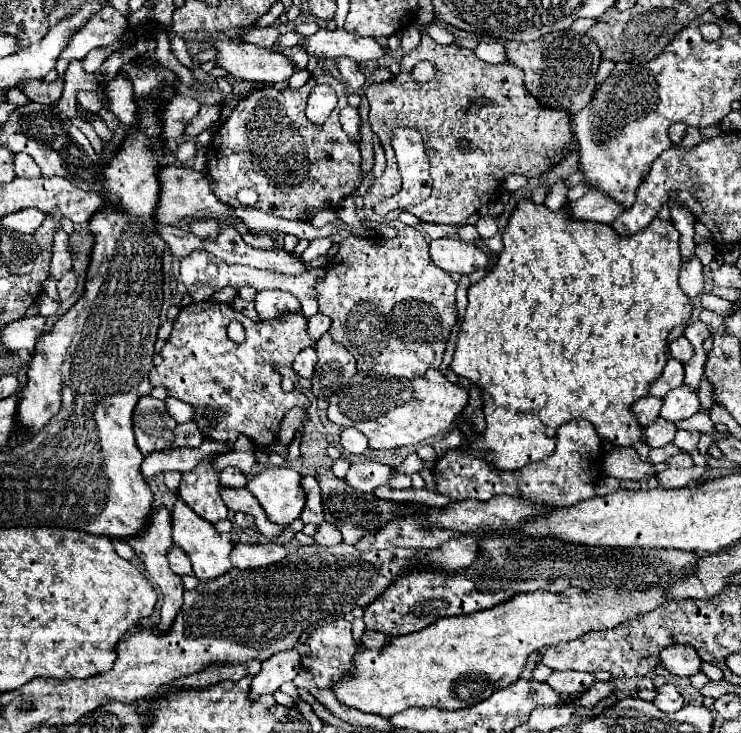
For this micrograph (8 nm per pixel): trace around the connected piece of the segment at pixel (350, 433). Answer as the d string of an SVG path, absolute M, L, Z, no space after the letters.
M347 427L341 431L339 435L339 445L343 447L345 453L353 453L353 455L363 455L367 451L367 441L365 435L359 433L353 427Z

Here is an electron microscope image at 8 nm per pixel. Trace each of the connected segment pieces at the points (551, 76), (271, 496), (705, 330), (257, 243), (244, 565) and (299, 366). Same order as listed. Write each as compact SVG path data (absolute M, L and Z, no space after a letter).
M561 31L561 33L551 33L549 37L531 41L531 43L509 41L505 49L507 49L509 63L525 71L525 87L541 103L549 107L565 109L569 111L569 115L575 115L593 97L591 81L595 87L595 73L601 63L601 49L589 35L579 35L579 33L571 35L569 31Z
M291 467L265 469L249 479L247 487L273 523L291 525L303 511L305 491L301 487L301 475Z
M699 321L697 325L689 325L687 331L685 331L685 337L691 341L691 345L695 347L695 351L705 351L705 349L703 349L703 341L705 341L709 335L711 335L709 325L703 323L703 321Z
M245 233L243 241L247 245L253 245L255 249L269 249L275 251L277 249L277 241L271 235L253 235L253 233Z
M237 543L231 553L231 563L237 569L253 569L277 563L287 555L289 549L281 543Z
M311 347L311 349L301 351L301 353L295 357L295 361L293 361L293 369L295 369L295 373L297 373L299 377L303 377L303 379L311 379L315 363L317 363L317 353L315 353L315 347Z

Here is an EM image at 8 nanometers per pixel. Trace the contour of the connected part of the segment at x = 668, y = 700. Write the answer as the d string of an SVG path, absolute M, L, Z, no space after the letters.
M671 683L663 685L661 689L657 689L657 697L655 697L653 703L655 703L657 709L661 709L665 713L675 713L685 705L683 697L677 693L677 689Z

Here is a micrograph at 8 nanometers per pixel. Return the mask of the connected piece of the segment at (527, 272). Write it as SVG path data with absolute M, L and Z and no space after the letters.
M523 199L517 203L517 209L513 211L503 231L503 245L505 247L499 255L497 267L485 279L469 287L469 305L467 305L465 321L459 329L453 361L449 365L455 375L465 377L469 383L477 385L483 397L483 415L485 415L487 429L481 435L475 435L471 431L471 421L461 421L459 431L467 437L465 447L471 451L473 457L489 461L495 469L515 471L527 463L551 455L557 441L557 429L573 419L589 421L595 427L599 439L603 441L609 441L619 447L635 445L641 439L643 429L637 417L633 417L635 413L631 411L631 405L641 397L645 397L649 393L649 385L657 381L657 377L663 373L663 367L667 363L667 335L671 333L671 329L687 323L693 313L693 305L689 297L685 297L681 293L681 287L677 285L679 269L681 269L679 231L673 227L673 223L653 219L651 225L645 227L641 233L635 233L633 237L621 237L611 229L611 225L585 225L585 221L569 221L569 217L565 217L565 209L547 211L545 205L535 205L533 201Z

